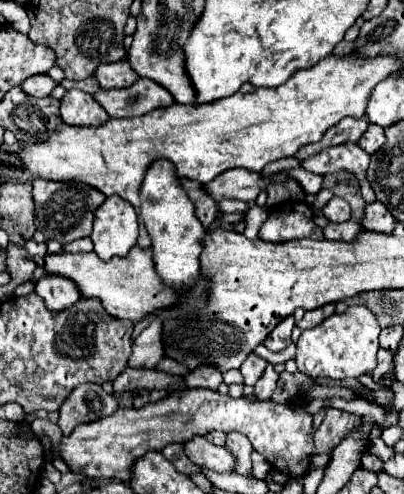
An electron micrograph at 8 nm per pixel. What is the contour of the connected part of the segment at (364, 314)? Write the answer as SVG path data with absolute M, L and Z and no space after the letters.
M348 307L342 315L334 313L324 319L318 327L302 331L296 347L296 363L298 371L310 377L330 377L330 379L348 379L360 377L364 373L372 373L376 367L378 353L378 335L380 327L374 313L366 307Z

